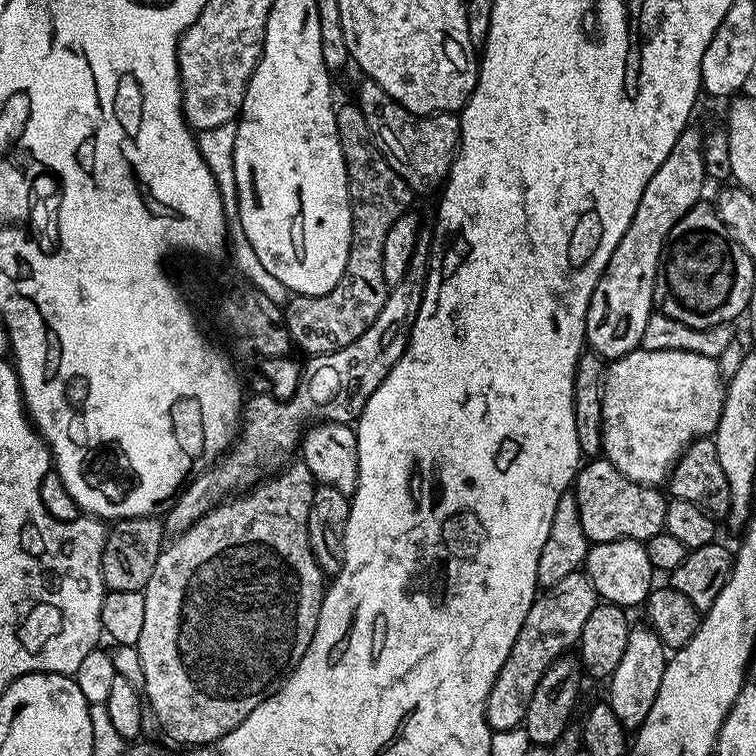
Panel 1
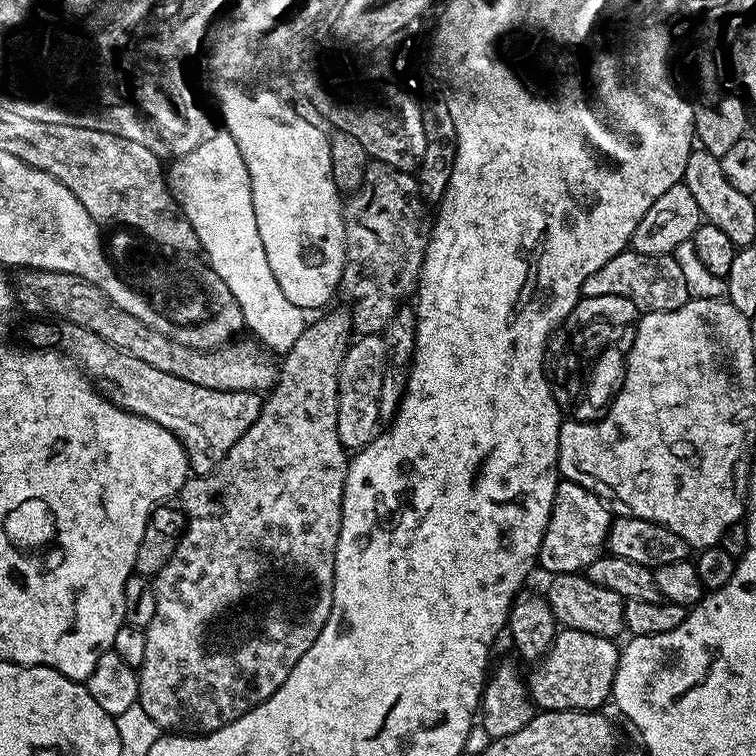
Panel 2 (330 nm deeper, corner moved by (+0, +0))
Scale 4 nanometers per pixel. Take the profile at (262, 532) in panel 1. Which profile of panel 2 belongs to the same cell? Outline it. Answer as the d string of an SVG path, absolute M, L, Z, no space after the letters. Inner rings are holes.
M336 308L336 309L334 309L334 310L333 310L333 312L328 312L328 313L327 313L327 312L328 312L328 311L325 311L325 312L324 312L324 313L323 313L323 314L320 314L320 315L324 315L324 314L325 314L325 316L320 316L320 317L318 317L318 318L317 318L317 320L316 320L316 321L314 321L314 322L313 322L313 324L312 324L312 321L311 321L311 323L309 323L309 324L308 324L308 325L307 325L307 326L305 326L305 327L304 327L304 329L303 329L303 330L302 330L302 334L301 334L301 335L300 335L300 337L299 337L299 338L298 338L298 342L294 342L294 346L290 346L290 350L289 350L289 351L288 351L288 352L285 352L285 353L283 353L283 356L282 356L282 359L281 359L281 360L280 360L280 361L279 361L279 364L278 364L278 379L277 379L277 381L276 381L276 383L275 383L275 384L273 384L273 385L272 385L272 387L271 387L271 389L270 389L270 391L269 391L269 392L268 392L268 393L267 393L267 395L265 395L265 396L264 396L264 397L263 397L263 400L262 400L262 403L261 403L261 405L260 405L260 417L259 417L259 418L257 418L257 420L256 420L256 421L255 421L255 422L254 422L254 426L250 426L250 430L246 430L246 434L242 434L242 438L238 438L238 442L234 442L234 446L230 446L230 450L229 450L229 451L228 451L228 453L227 453L227 454L226 454L226 458L222 458L222 462L221 462L221 463L220 463L220 465L218 465L218 467L217 467L217 468L216 468L216 469L215 469L215 470L213 470L213 471L212 471L212 473L210 473L210 474L209 474L209 475L208 475L208 476L197 476L197 475L193 475L193 476L192 476L192 477L191 477L191 478L190 478L190 479L189 479L189 480L188 480L188 481L187 481L187 482L186 482L186 483L185 483L185 484L184 484L184 486L183 486L183 488L181 488L181 489L179 489L179 492L178 492L178 500L181 500L181 502L182 502L182 503L184 503L184 508L185 508L185 510L186 510L186 511L188 511L188 524L187 524L187 520L186 520L186 523L185 523L185 524L184 524L184 525L183 525L183 528L182 528L182 531L181 531L181 534L180 534L180 539L179 539L179 540L177 540L177 542L176 542L176 549L175 549L175 550L174 550L174 554L173 554L173 555L172 555L172 557L171 557L171 558L170 558L170 562L166 562L166 566L162 566L162 570L161 570L161 571L160 571L160 572L159 572L159 573L158 573L158 575L156 575L156 576L155 576L155 577L154 577L154 583L155 583L155 585L156 585L156 609L155 609L155 610L154 610L154 618L153 618L153 619L152 619L152 621L150 621L150 622L149 622L149 624L148 624L148 627L147 627L147 629L146 629L146 631L145 631L145 633L144 633L144 637L145 637L145 638L146 638L146 658L145 658L145 659L144 659L144 661L143 661L143 662L141 662L141 663L140 663L140 667L139 667L139 669L138 669L138 675L139 675L139 678L140 678L140 699L139 699L139 701L138 701L138 702L139 702L139 703L140 703L140 705L141 705L141 706L142 706L142 708L143 708L143 709L144 709L144 710L145 710L145 712L146 712L146 714L148 714L148 715L149 715L149 716L150 716L150 718L152 718L152 719L153 719L153 720L154 720L154 722L156 722L156 723L157 723L157 726L158 726L158 727L159 727L159 728L160 728L160 729L162 729L162 730L163 730L163 731L164 731L164 732L165 732L165 733L168 733L168 734L207 734L207 733L209 733L209 732L217 732L217 731L218 731L218 729L220 729L220 728L221 728L221 727L222 727L222 726L226 726L226 725L227 725L227 724L229 724L229 723L230 723L230 722L234 722L234 721L235 721L235 720L237 720L237 719L238 719L238 718L239 718L239 716L244 716L244 715L246 715L246 713L247 713L247 712L249 712L249 710L250 710L250 709L252 709L252 708L257 708L257 707L258 707L258 705L259 705L259 704L261 704L261 702L262 702L262 701L263 701L263 700L268 700L268 699L269 699L269 698L270 698L270 697L271 697L271 696L273 696L273 695L274 695L274 694L275 694L275 693L276 693L276 691L278 691L278 689L280 689L280 687L281 687L281 686L282 686L282 682L286 682L286 678L287 678L287 677L288 677L288 675L289 675L289 674L290 674L290 670L294 670L294 666L295 666L295 665L296 665L296 663L298 663L298 661L300 661L300 659L301 659L301 658L302 658L302 654L306 654L306 650L310 650L310 646L311 646L311 645L312 645L312 643L314 643L314 642L315 642L315 641L316 641L316 639L317 639L317 638L318 638L318 634L319 634L319 633L320 633L320 631L321 631L321 630L322 630L322 626L323 626L323 625L324 625L324 624L325 624L325 623L326 623L326 622L327 622L327 620L328 620L328 615L329 615L329 614L330 614L330 610L331 610L331 609L332 609L332 583L333 583L333 582L335 582L335 581L336 581L336 579L335 579L335 578L334 578L334 558L335 558L335 557L336 557L336 547L337 547L337 546L338 546L338 538L339 538L339 537L340 537L340 511L341 511L341 510L342 510L342 498L343 498L343 497L344 497L344 480L345 480L345 479L346 479L346 477L348 477L348 465L349 465L349 463L350 463L350 456L349 456L349 453L348 453L348 452L347 452L347 451L346 451L346 449L345 449L345 448L344 448L344 446L343 446L343 444L342 444L342 442L340 442L340 441L339 441L339 436L338 436L338 384L339 384L339 371L340 371L340 370L342 370L342 364L343 364L343 360L344 360L344 355L345 355L345 354L346 354L346 353L347 353L347 350L348 350L348 348L349 348L349 345L350 345L350 337L349 337L349 338L348 338L348 335L350 335L350 334L351 334L351 336L352 336L352 335L353 335L353 332L354 332L354 329L353 329L353 327L352 327L352 313L351 313L351 311L348 311L348 310L345 310L345 309L344 309L344 312L343 312L343 310L342 310L342 309L340 309L340 308ZM222 608L234 608L234 616L232 616L232 620L210 620L210 616L212 616L212 614L214 614L214 610L222 610Z

